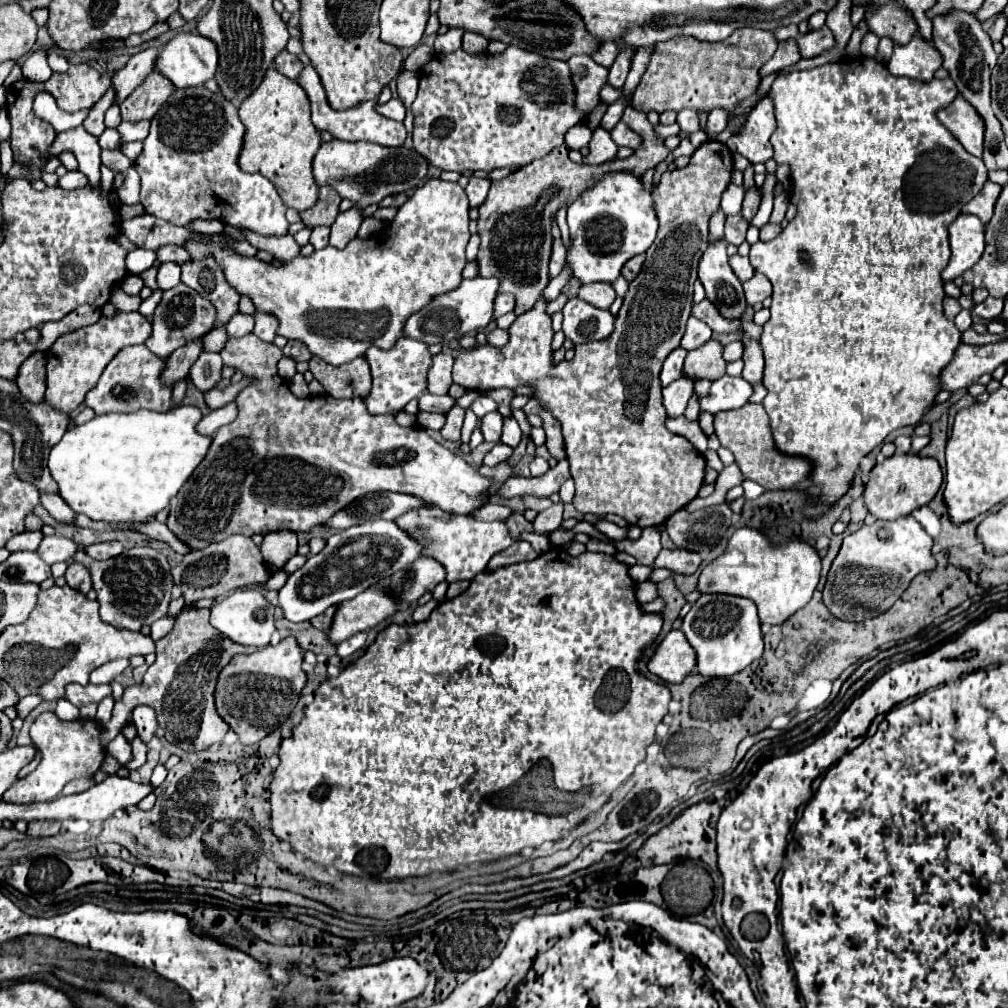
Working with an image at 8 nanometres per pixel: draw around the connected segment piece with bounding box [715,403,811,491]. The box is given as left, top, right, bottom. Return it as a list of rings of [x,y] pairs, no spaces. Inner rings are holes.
[[[747,403],[735,411],[723,411],[715,415],[715,433],[723,447],[733,451],[741,473],[747,479],[753,479],[761,487],[775,491],[775,489],[795,489],[803,485],[811,473],[811,463],[803,457],[789,457],[775,449],[773,435],[769,429],[767,413],[761,405]]]

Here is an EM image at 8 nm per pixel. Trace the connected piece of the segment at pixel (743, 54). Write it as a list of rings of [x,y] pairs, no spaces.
[[[737,29],[731,37],[717,43],[695,41],[691,37],[673,37],[655,45],[649,65],[637,85],[631,107],[643,113],[649,111],[711,111],[723,107],[733,111],[735,105],[757,91],[759,69],[777,49],[777,39],[771,31],[763,29]]]

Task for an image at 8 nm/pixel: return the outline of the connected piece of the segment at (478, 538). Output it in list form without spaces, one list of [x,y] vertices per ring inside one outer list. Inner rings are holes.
[[[437,505],[425,509],[419,507],[417,515],[419,515],[417,529],[403,529],[403,531],[407,531],[411,537],[415,537],[415,541],[423,545],[423,557],[433,557],[443,565],[443,569],[447,569],[447,577],[445,577],[447,583],[469,581],[471,577],[475,577],[475,573],[479,573],[479,569],[487,567],[489,559],[495,553],[507,549],[513,543],[509,529],[503,521],[483,523],[467,515],[455,515],[443,511]]]

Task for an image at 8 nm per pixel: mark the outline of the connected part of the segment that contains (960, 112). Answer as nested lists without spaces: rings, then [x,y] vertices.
[[[955,97],[951,105],[937,113],[937,119],[955,135],[955,139],[975,157],[983,153],[983,119],[963,101],[963,97]]]

